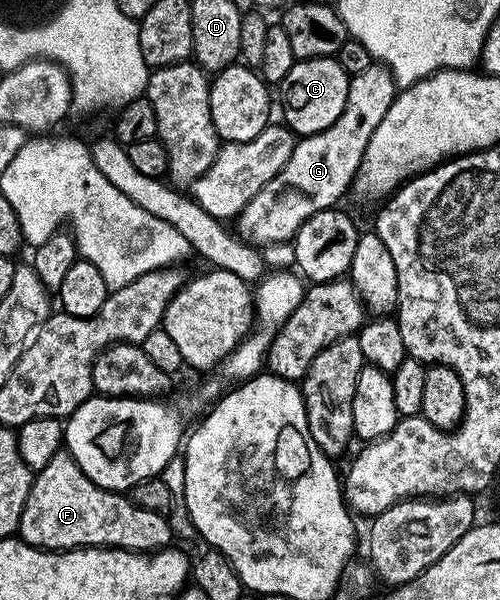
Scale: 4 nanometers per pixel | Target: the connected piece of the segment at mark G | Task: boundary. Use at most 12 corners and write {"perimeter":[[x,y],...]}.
{"perimeter":[[350,76],[329,129],[296,142],[238,215],[255,245],[294,240],[352,188],[397,84]]}

